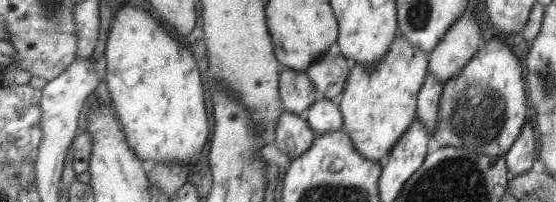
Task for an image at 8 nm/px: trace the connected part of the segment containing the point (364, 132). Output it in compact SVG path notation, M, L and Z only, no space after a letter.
M399 35L393 39L387 53L380 60L370 64L356 63L356 66L349 72L338 101L323 96L306 109L304 116L317 135L343 129L349 134L355 149L360 154L363 154L363 157L382 163L395 145L395 142L399 139L399 136L404 134L414 117L417 116L416 103L419 90L427 74L429 74L428 61L429 53Z

